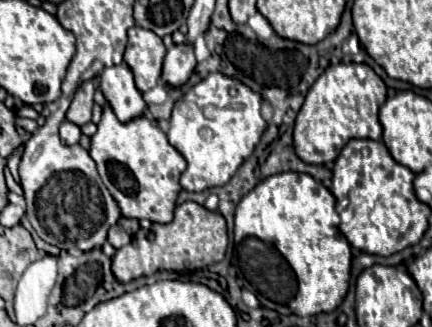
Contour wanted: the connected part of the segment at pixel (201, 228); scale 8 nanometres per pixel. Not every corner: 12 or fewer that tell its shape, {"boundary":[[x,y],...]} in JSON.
{"boundary":[[197,202],[113,256],[121,282],[221,262],[227,226]]}

